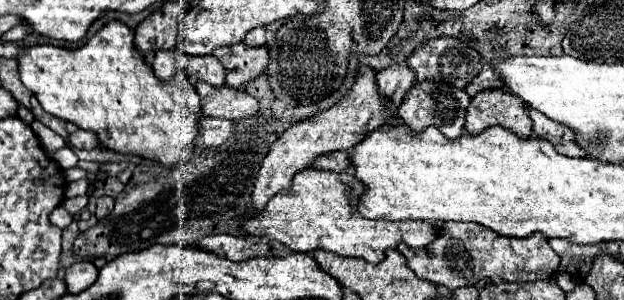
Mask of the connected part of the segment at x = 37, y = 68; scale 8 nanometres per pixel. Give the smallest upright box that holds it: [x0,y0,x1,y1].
[18,21,200,167]

